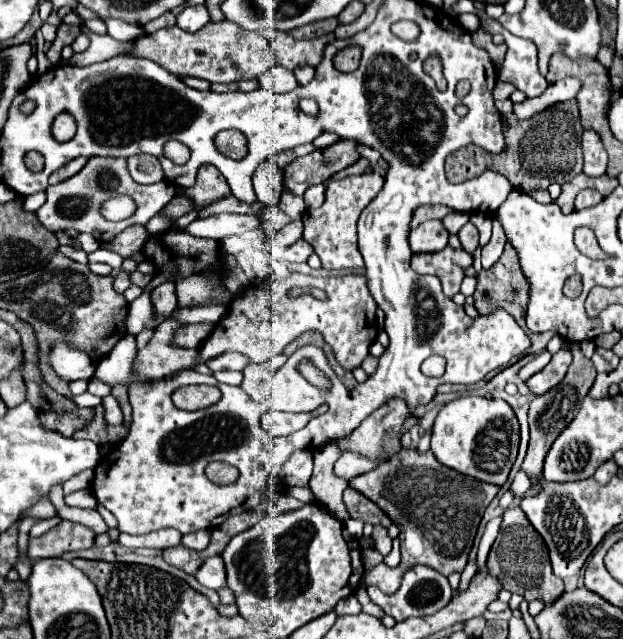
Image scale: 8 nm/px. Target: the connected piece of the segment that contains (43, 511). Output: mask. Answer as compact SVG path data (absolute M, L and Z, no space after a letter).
M42 497L42 499L40 499L34 507L32 507L32 509L29 509L26 513L23 513L20 519L24 519L26 517L48 519L54 517L55 515L57 515L56 509L48 497Z

